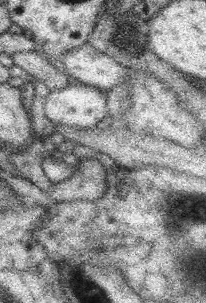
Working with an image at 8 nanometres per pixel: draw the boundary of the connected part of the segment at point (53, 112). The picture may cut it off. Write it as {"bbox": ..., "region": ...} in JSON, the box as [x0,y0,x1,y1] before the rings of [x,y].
{"bbox":[44,82,110,130],"region":[[[79,82],[74,84],[51,91],[44,104],[48,119],[78,130],[90,130],[110,122],[106,91]]]}

